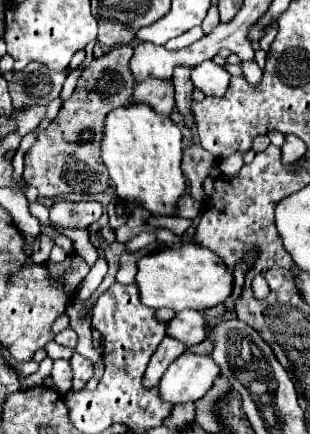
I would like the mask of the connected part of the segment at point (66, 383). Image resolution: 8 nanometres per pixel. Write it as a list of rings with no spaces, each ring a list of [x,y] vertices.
[[[57,359],[57,361],[53,363],[51,379],[55,381],[55,387],[59,389],[59,393],[71,391],[71,367],[69,367],[69,361]]]

